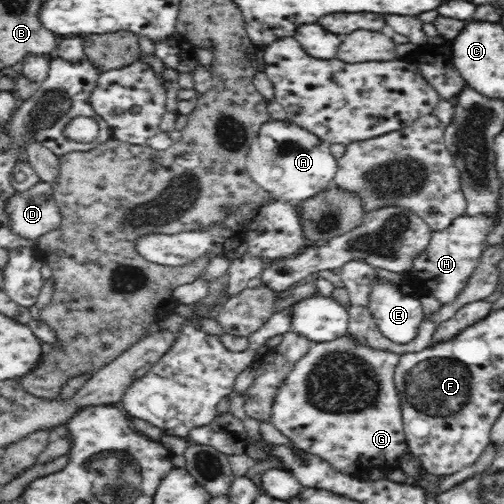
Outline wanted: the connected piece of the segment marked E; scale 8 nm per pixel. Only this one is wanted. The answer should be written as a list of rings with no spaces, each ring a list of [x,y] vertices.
[[[378,281],[371,286],[369,309],[378,330],[398,344],[414,340],[425,318],[418,297],[388,281]]]

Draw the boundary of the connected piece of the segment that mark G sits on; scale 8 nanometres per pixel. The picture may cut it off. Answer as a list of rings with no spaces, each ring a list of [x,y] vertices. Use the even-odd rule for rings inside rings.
[[[349,334],[330,342],[310,343],[308,354],[294,364],[286,381],[278,388],[270,422],[301,451],[323,458],[341,473],[352,475],[362,468],[374,466],[396,469],[400,465],[400,456],[409,452],[394,381],[399,360],[399,354],[372,350],[365,344],[358,344]]]

